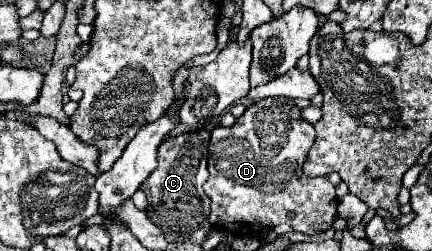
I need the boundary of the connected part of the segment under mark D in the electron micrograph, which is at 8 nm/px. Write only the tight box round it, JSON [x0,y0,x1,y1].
[204,97,338,235]

